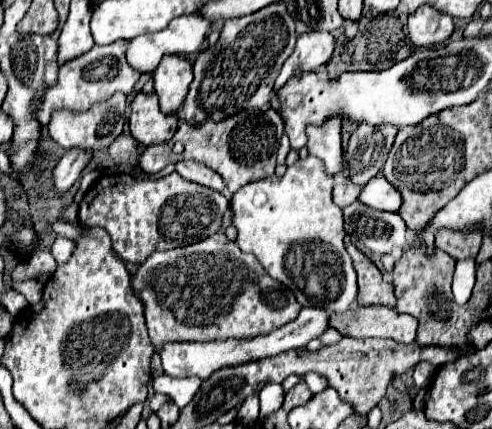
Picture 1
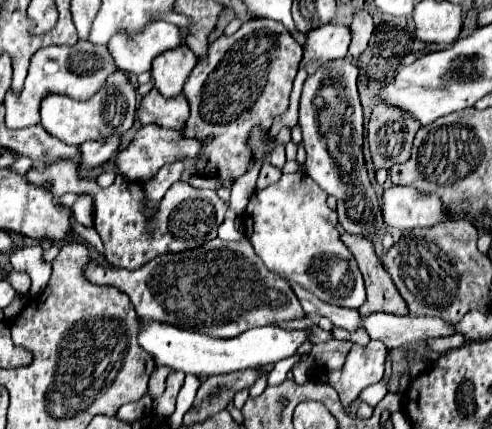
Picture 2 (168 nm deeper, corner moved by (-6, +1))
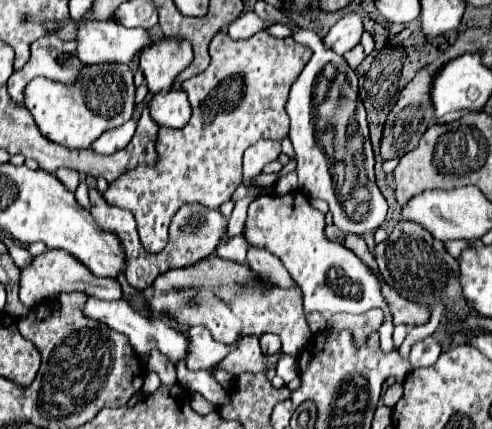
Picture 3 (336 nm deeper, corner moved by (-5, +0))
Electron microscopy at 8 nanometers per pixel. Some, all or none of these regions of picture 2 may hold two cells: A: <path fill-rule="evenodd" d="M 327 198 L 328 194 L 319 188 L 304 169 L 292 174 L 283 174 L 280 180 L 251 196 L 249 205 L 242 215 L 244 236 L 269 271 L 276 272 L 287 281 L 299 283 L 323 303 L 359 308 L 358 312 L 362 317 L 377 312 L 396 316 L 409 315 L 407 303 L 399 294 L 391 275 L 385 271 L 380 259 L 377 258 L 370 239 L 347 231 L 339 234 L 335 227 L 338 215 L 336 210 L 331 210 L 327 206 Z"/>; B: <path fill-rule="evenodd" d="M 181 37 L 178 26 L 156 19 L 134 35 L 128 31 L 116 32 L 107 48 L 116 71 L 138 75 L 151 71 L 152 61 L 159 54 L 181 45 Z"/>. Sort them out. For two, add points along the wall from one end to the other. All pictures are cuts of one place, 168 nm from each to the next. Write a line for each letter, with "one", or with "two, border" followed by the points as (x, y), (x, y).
A: two, border (340, 234), (340, 240), (356, 261), (363, 280), (365, 300), (359, 308)
B: one

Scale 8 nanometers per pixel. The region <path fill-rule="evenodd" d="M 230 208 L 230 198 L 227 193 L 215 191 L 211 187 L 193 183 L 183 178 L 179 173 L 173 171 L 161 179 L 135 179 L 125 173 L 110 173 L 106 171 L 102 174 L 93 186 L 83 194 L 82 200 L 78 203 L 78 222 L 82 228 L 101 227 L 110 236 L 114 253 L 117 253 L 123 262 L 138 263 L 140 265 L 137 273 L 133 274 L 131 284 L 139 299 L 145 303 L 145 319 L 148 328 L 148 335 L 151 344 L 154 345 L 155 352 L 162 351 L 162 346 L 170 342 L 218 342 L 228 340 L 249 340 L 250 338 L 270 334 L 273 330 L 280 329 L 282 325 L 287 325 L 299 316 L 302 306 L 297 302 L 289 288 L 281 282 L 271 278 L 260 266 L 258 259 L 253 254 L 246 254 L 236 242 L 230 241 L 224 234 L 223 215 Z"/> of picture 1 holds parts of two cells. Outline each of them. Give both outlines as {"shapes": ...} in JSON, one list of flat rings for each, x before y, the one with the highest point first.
{"shapes":[[[173,171,161,179,135,179,125,173,102,174,93,186,83,194,78,203,78,222,82,228,101,227,110,236,114,253,123,262,144,263,155,251,167,251,181,246,193,245,203,238,223,230,223,215,230,208,227,193,215,191,211,187,193,183]],[[224,232,215,233,193,245,167,251,155,251,133,274,131,284,145,303,148,335,155,352,170,342,218,342,249,340,270,334,299,316,302,306,289,288,271,278,253,254,246,254]]]}

